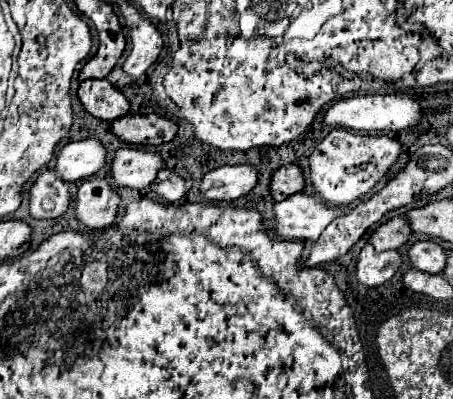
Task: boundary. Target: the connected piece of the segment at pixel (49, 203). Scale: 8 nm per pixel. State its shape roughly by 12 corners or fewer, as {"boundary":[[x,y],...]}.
{"boundary":[[47,170],[31,186],[33,218],[69,210],[69,184]]}

